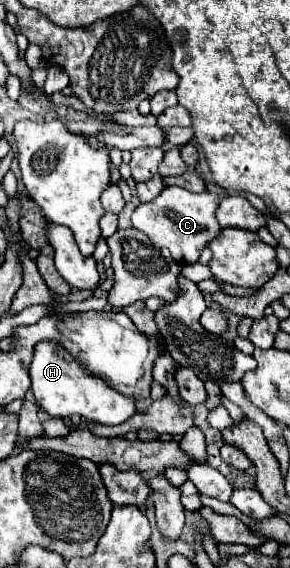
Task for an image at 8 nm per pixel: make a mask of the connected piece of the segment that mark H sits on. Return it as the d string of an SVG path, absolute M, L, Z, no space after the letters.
M40 341L34 345L30 379L30 391L34 393L34 399L46 409L50 417L84 417L100 425L118 425L130 419L136 411L134 399L114 391L100 377L90 377L90 373L86 373L82 365L78 365L78 361L74 361L74 357L62 349L62 345L54 345L54 341Z

